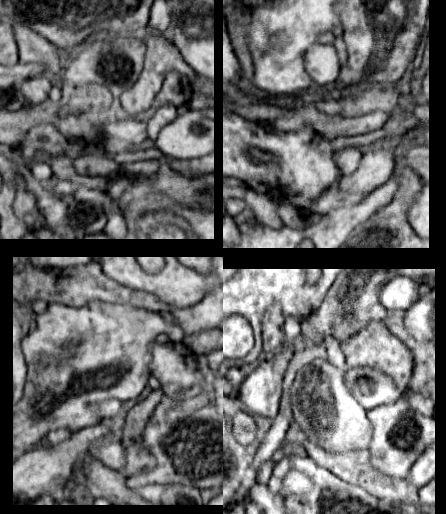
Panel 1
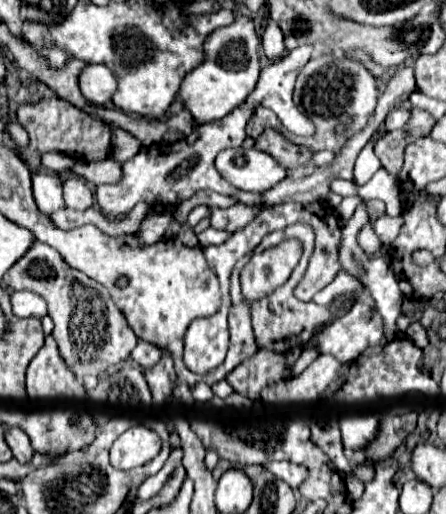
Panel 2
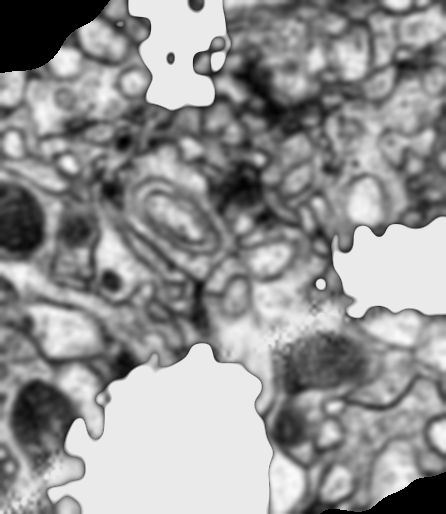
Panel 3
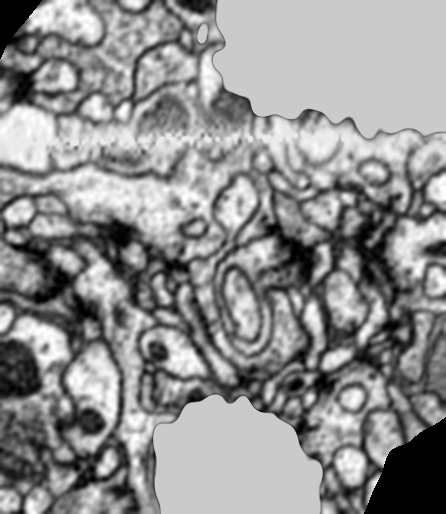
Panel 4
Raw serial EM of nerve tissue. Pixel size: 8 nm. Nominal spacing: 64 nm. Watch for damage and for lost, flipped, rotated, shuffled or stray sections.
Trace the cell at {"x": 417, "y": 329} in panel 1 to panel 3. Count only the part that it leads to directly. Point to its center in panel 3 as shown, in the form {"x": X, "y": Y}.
{"x": 339, "y": 483}

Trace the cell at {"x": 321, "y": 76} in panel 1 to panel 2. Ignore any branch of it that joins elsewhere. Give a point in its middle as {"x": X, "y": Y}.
{"x": 98, "y": 85}

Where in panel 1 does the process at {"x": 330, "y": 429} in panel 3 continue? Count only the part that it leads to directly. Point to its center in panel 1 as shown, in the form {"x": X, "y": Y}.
{"x": 396, "y": 294}

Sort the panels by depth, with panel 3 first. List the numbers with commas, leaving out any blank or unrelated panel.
3, 4, 2, 1

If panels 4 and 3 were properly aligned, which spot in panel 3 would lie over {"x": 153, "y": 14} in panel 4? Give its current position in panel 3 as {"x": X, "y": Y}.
{"x": 432, "y": 408}

